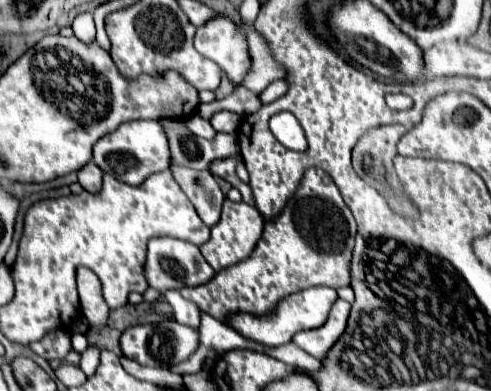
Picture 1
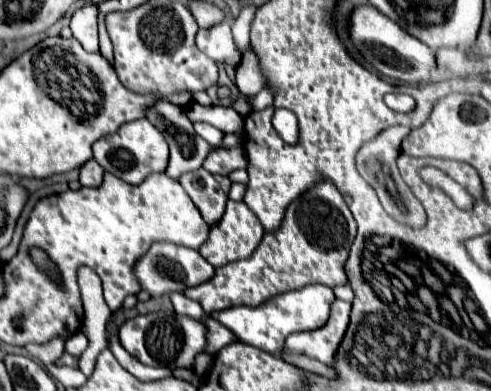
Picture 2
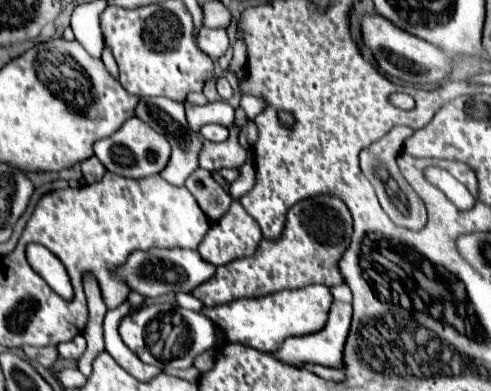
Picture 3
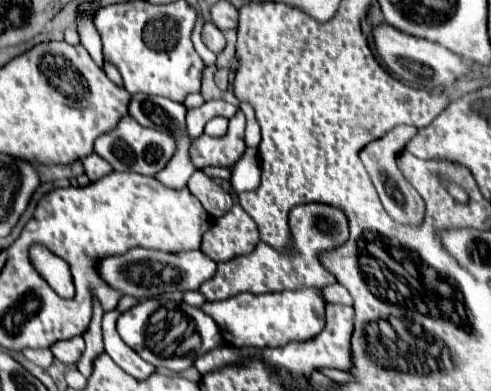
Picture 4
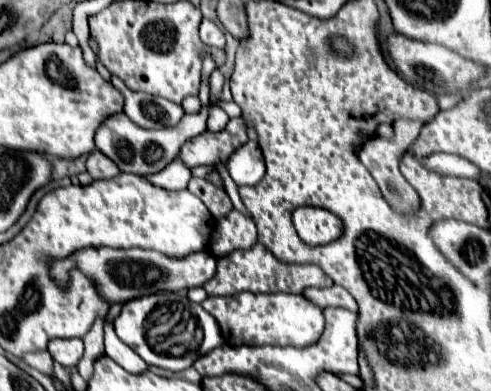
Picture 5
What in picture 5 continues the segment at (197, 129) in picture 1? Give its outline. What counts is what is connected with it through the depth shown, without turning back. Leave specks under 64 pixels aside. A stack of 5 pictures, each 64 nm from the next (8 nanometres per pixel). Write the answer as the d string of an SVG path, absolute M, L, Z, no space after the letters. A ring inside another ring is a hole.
M214 106L212 110L210 110L210 118L208 118L208 130L210 132L220 132L220 130L224 130L226 128L226 124L228 124L228 114L224 112L224 110L220 110L218 106Z

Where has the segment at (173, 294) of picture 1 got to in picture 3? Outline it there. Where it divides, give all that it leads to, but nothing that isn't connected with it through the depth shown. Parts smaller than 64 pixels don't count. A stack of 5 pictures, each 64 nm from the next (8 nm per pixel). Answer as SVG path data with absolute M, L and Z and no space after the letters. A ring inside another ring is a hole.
M176 294L176 304L180 308L188 308L188 310L196 310L196 312L202 310L202 302L196 300L192 294Z

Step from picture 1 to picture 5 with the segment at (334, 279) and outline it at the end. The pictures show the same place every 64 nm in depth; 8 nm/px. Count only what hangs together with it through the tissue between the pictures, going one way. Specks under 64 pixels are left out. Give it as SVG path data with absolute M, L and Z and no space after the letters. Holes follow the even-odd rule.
M316 206L296 208L292 212L292 222L300 240L308 246L324 246L344 234L342 220L336 214ZM256 242L250 250L238 250L232 252L228 258L218 260L218 272L212 280L208 280L202 288L208 292L208 296L232 296L238 292L290 292L300 294L304 288L316 286L332 286L334 282L318 268L316 264L286 264L280 262L264 244Z

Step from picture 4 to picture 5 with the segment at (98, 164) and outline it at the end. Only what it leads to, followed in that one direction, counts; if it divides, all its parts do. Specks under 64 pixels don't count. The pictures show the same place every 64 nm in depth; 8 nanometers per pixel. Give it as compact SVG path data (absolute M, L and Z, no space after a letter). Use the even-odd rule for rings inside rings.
M98 150L90 152L90 156L88 156L88 160L86 160L86 170L88 170L88 174L90 174L94 180L98 180L98 178L114 178L114 176L120 174L118 166L116 166L108 156L100 154Z

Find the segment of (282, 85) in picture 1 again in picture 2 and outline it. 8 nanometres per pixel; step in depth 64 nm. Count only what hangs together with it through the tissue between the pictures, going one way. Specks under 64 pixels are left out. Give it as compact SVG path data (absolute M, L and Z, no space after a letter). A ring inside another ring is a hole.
M264 88L256 96L250 96L248 102L250 102L252 110L264 110L264 108L268 108L272 104L272 92L268 92L268 88Z

